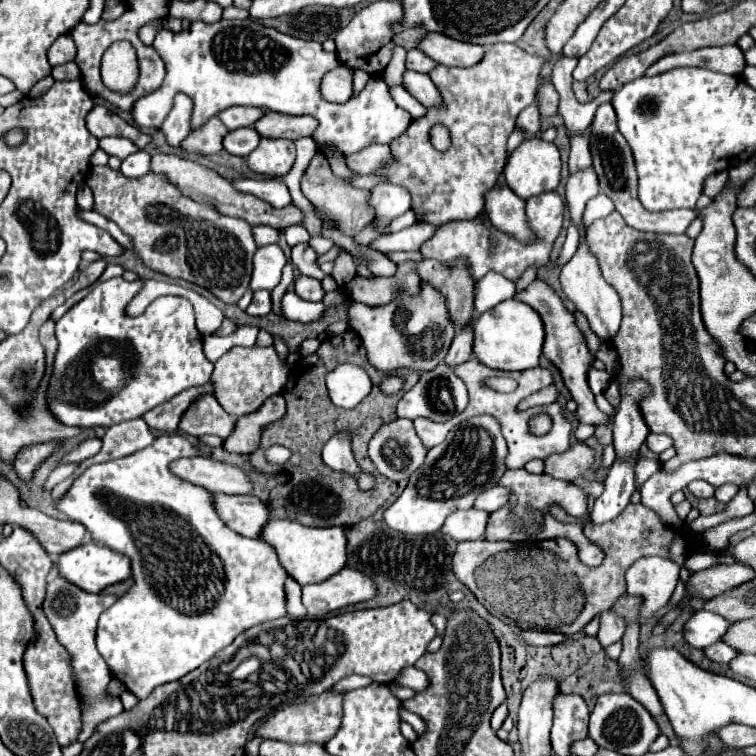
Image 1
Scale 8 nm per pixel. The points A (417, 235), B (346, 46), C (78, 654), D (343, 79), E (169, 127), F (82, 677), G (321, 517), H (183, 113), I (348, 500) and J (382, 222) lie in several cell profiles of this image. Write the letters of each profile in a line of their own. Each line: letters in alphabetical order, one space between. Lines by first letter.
A
B
C F
D
E H
G I
J

